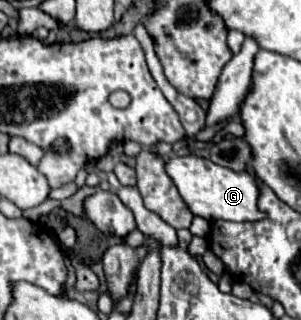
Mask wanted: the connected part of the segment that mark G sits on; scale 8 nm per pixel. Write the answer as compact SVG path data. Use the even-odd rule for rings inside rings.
M194 154L172 158L166 162L166 172L174 180L182 200L188 204L192 214L210 220L232 220L232 222L256 222L266 218L258 208L260 184L252 172L234 172L218 166L212 160L198 158Z

